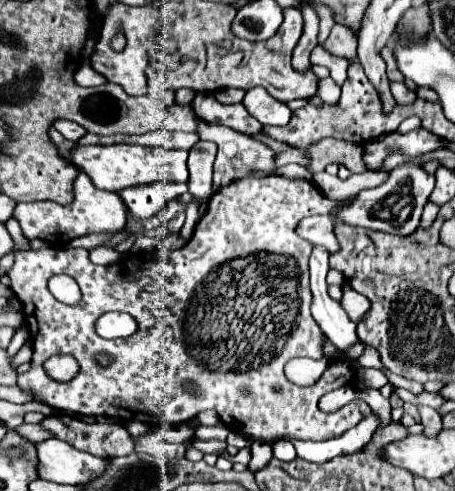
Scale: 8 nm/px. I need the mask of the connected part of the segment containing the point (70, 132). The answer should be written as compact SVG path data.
M56 119L56 121L54 121L54 127L56 127L66 139L70 139L70 141L78 141L82 135L86 135L86 129L84 129L82 125L72 123L72 121L68 121L68 119Z

